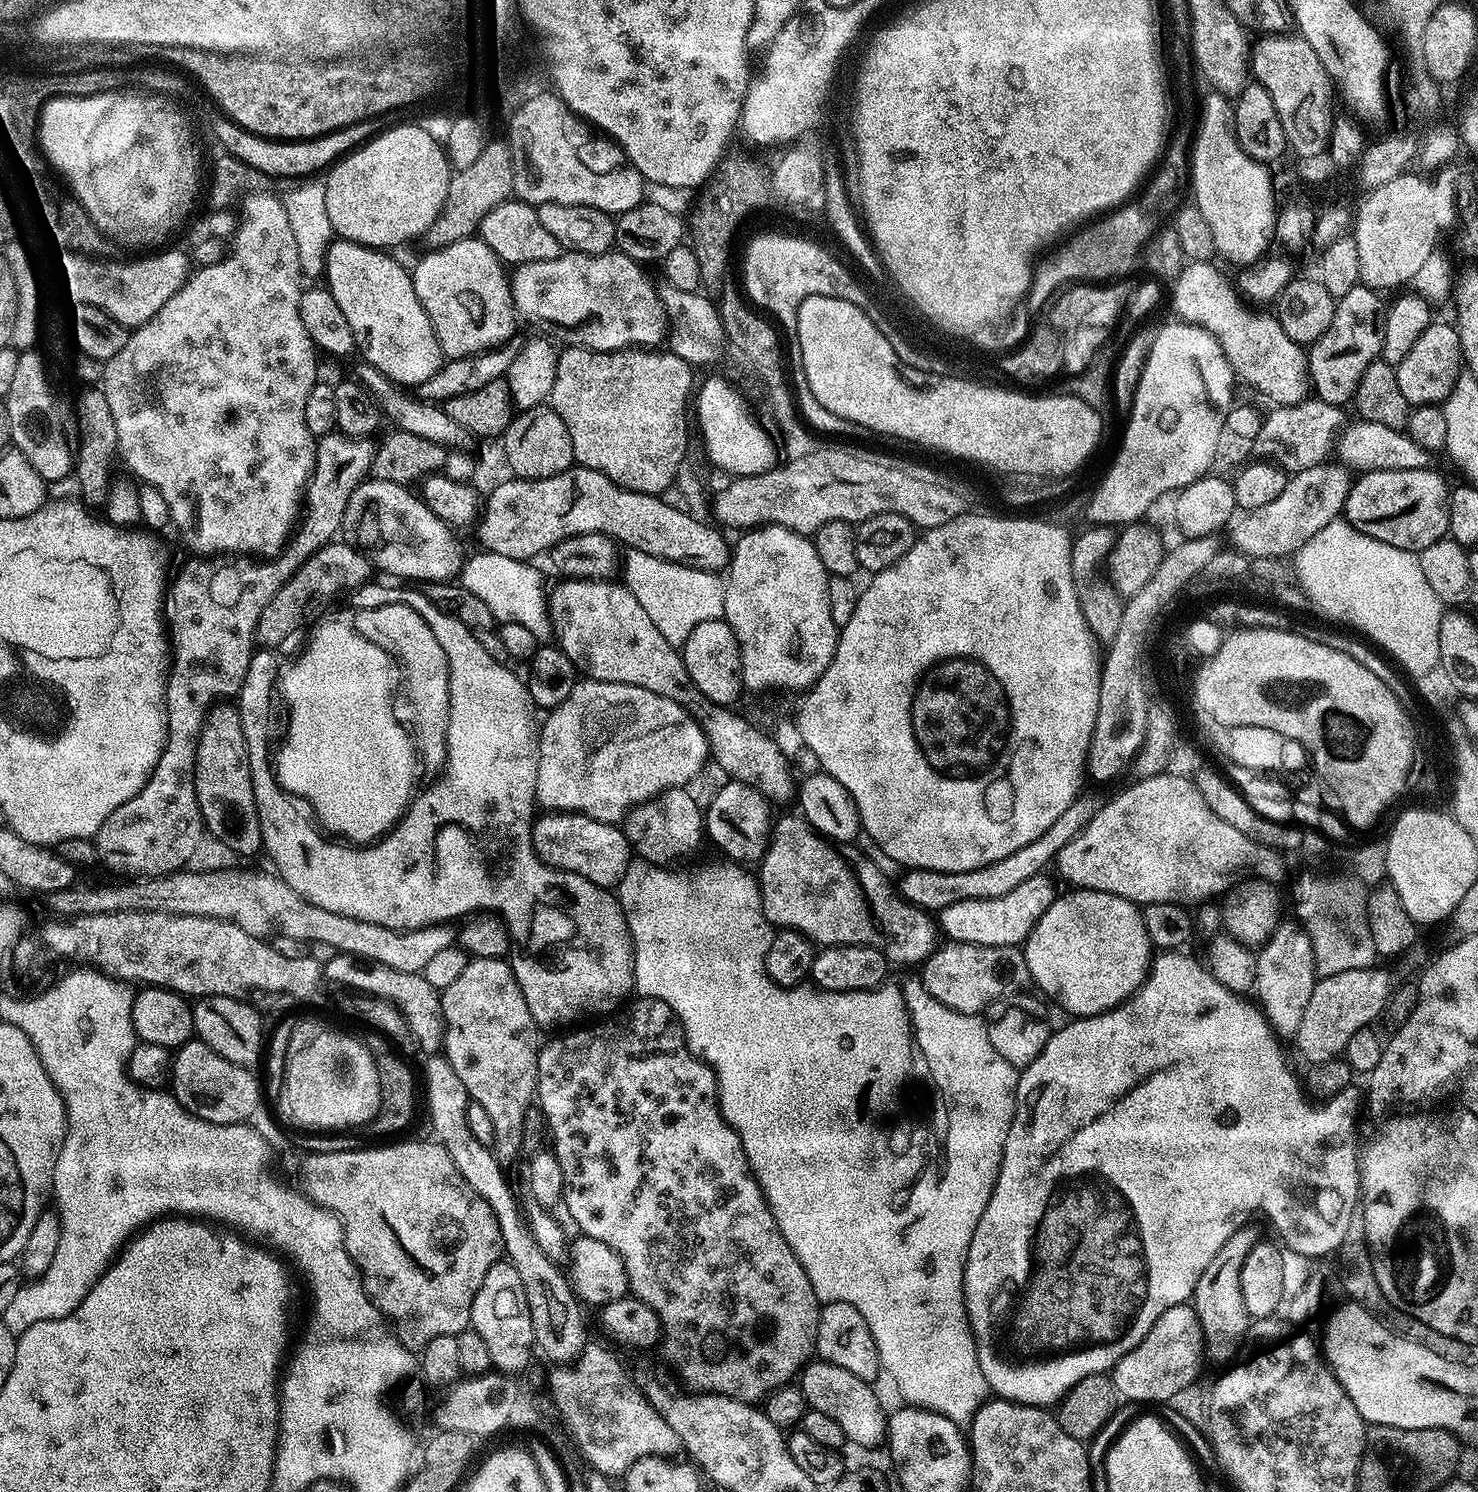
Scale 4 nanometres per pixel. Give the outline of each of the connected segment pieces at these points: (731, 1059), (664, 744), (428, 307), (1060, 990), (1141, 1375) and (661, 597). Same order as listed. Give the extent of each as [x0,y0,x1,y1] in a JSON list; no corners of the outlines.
[[618,858,1020,1426],[536,678,710,825],[411,238,518,360],[1022,888,1154,1018],[1110,1303,1204,1402],[622,550,724,650]]

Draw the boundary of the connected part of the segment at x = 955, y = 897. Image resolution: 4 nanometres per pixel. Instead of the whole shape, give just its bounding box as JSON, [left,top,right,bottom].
[898,798,1097,914]

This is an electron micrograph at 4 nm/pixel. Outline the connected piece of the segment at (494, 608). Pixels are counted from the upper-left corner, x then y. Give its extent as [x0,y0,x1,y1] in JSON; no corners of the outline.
[458,551,553,642]

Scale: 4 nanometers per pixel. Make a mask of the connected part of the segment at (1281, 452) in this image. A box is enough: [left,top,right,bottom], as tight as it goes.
[1252,398,1347,474]

